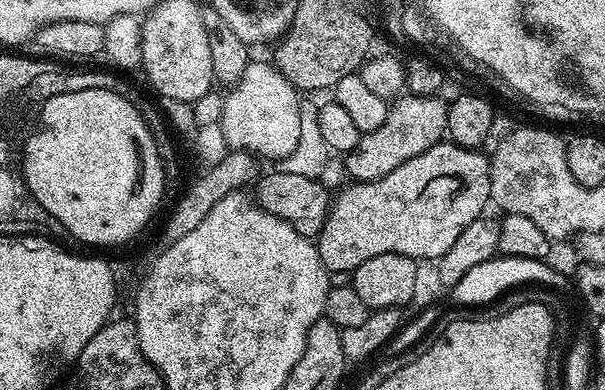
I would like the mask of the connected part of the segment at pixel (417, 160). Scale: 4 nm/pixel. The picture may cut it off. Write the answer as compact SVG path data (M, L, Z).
M442 141L427 153L403 161L399 169L391 169L387 177L379 177L374 183L350 182L341 192L331 199L329 216L323 229L315 236L317 252L325 268L331 273L345 271L352 273L363 261L370 257L379 257L379 253L399 253L418 261L441 258L451 245L455 245L459 233L471 221L486 214L485 206L490 206L489 197L489 160L488 154L477 149L461 147L458 143Z

